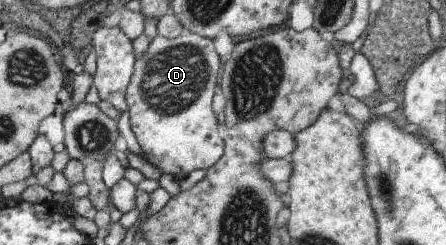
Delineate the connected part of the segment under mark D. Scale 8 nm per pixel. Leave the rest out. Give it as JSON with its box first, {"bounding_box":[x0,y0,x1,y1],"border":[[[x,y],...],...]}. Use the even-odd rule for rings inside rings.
{"bounding_box":[126,30,226,180],"border":[[[186,30],[173,40],[157,35],[151,41],[149,50],[136,62],[134,78],[126,92],[130,125],[142,149],[141,156],[159,169],[161,175],[168,174],[181,180],[191,171],[209,171],[226,154],[224,128],[213,111],[213,97],[217,91],[217,83],[221,83],[217,78],[223,73],[223,61],[217,51],[213,40]]]}

